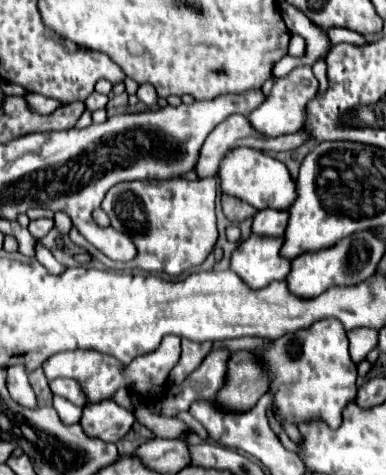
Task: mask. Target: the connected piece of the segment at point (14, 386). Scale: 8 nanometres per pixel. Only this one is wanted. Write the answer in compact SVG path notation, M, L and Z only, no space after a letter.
M22 364L8 368L8 392L16 404L24 408L36 408L36 396L28 384L26 368Z

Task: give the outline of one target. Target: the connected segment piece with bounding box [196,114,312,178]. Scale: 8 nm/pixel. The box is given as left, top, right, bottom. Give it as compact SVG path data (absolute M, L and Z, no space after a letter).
M232 114L228 116L222 124L218 124L216 130L212 130L212 134L206 138L202 150L200 150L200 164L196 166L196 172L206 178L206 176L214 176L220 168L220 162L224 160L224 156L230 152L230 150L236 150L240 146L248 146L248 148L258 148L258 150L268 150L268 152L282 152L282 150L294 150L306 142L310 142L312 136L310 132L302 130L302 132L296 132L296 134L284 134L284 136L262 136L260 132L256 132L252 128L252 124L248 124L248 118L242 116L242 114Z

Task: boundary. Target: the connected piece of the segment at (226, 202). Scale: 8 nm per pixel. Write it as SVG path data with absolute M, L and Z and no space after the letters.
M228 194L222 196L222 208L224 208L224 216L230 222L242 222L242 220L252 218L256 214L256 208L252 208L248 202L242 202L242 200L232 198Z

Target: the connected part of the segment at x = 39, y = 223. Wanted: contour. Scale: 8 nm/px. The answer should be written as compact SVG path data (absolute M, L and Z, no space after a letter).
M38 218L38 220L32 220L28 230L30 234L36 238L36 240L42 240L54 226L54 220L46 220L46 218Z

